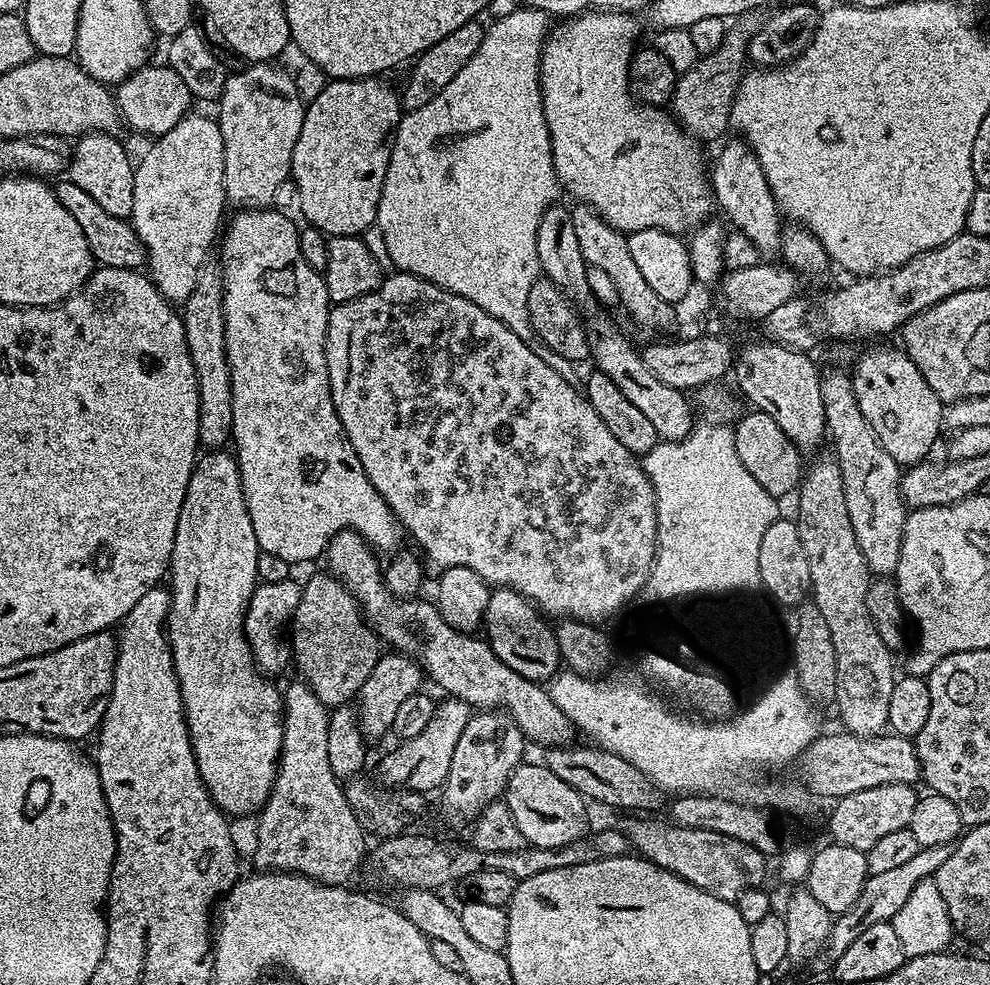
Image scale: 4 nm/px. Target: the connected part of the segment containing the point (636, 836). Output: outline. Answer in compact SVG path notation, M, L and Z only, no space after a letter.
M634 818L622 824L624 837L629 845L645 860L653 860L662 870L670 870L678 878L714 894L714 898L736 901L746 890L763 885L765 853L759 852L738 838L726 838L726 834L714 834L714 830L694 830L678 826L667 819Z

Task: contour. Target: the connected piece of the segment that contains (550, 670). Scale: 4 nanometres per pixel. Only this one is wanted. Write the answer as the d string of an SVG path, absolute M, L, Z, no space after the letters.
M497 587L489 591L482 632L494 654L498 654L498 658L502 658L502 662L506 662L510 670L522 674L522 678L547 682L561 671L562 661L553 625L521 592L515 592L512 588Z

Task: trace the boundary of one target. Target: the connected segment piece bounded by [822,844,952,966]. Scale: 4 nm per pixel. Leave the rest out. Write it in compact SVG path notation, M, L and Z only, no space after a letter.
M946 844L921 848L918 854L914 854L914 858L910 858L910 862L897 866L895 870L885 870L882 874L869 876L858 902L854 902L850 910L841 912L835 917L830 943L822 952L825 965L831 966L838 958L842 958L842 953L853 944L858 934L862 934L862 930L866 930L866 926L874 926L878 922L890 922L905 905L906 898L910 897L914 888L923 880L935 877L938 866L942 866L942 862L946 862L951 853L952 848Z

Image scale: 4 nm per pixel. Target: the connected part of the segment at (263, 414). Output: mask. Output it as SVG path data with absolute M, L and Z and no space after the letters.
M275 207L249 208L237 211L232 225L222 236L220 248L220 264L222 269L222 283L224 285L224 325L226 326L226 358L230 366L230 380L232 382L232 401L234 402L234 422L232 423L231 443L236 444L234 455L236 465L242 478L242 490L246 498L246 510L250 514L250 522L254 522L254 538L258 538L261 552L274 554L282 558L289 566L304 564L307 560L316 560L328 551L328 542L332 537L345 530L359 534L365 542L377 553L395 554L405 547L406 531L399 517L388 503L374 490L370 478L366 478L366 470L362 470L362 462L358 462L358 454L354 454L354 446L350 446L350 438L346 438L346 430L338 418L338 410L334 410L334 398L330 394L330 378L328 377L328 363L324 347L328 333L328 313L330 301L328 291L324 285L321 273L315 272L302 258L300 249L300 234L298 224L288 216L275 212Z

